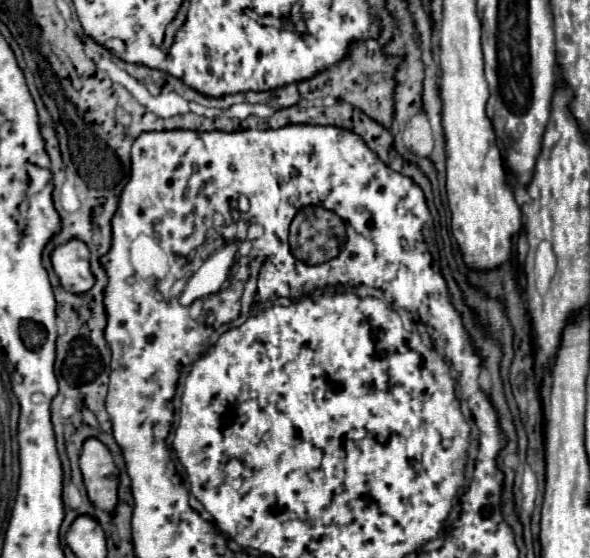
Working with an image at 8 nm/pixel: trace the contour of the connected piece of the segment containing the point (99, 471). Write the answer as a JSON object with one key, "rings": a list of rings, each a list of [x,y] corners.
{"rings":[[[92,438],[84,442],[80,470],[90,502],[96,508],[112,514],[118,504],[118,468],[112,462],[110,450],[100,440]]]}

